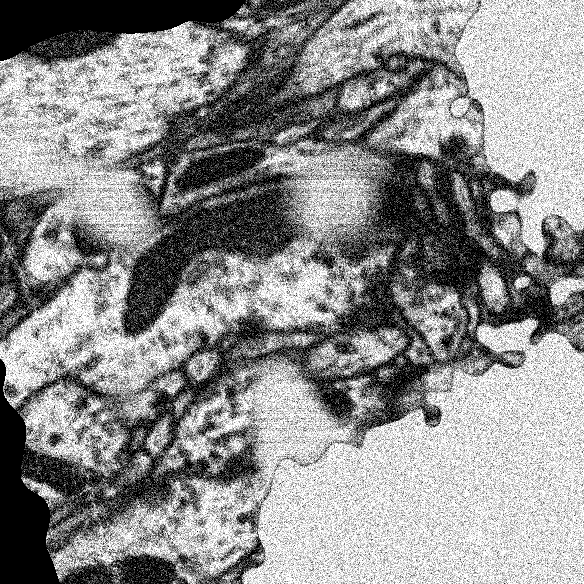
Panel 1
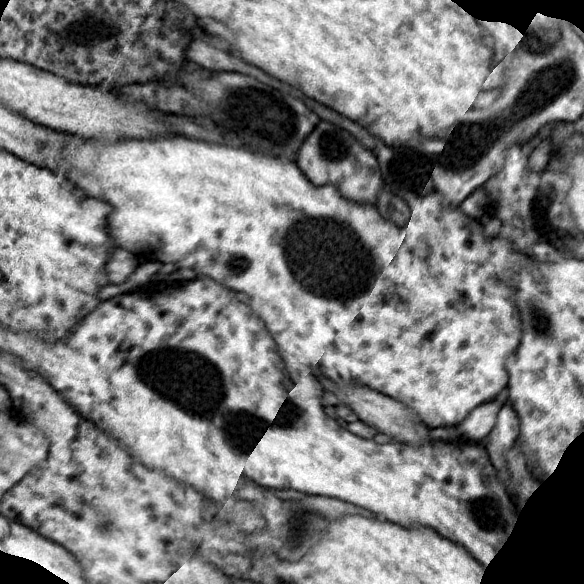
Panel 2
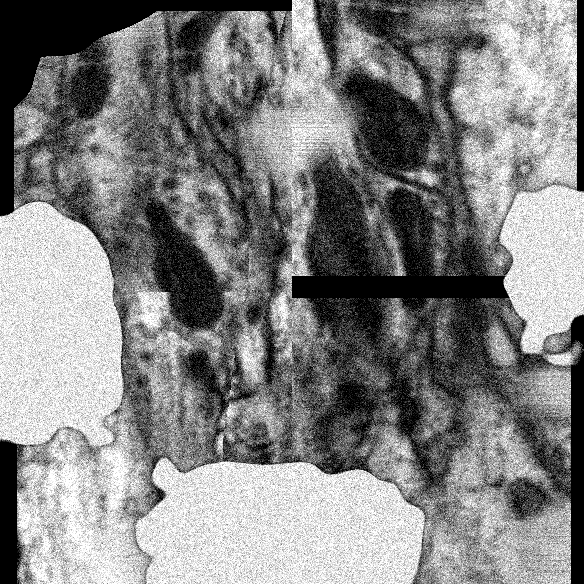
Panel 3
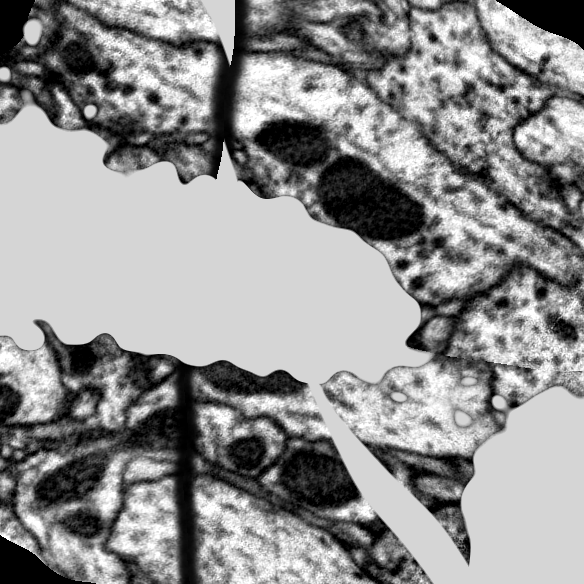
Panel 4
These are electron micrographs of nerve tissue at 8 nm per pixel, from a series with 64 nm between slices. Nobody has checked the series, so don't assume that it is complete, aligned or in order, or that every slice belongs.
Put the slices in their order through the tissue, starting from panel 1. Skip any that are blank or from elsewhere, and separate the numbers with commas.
1, 3, 4, 2

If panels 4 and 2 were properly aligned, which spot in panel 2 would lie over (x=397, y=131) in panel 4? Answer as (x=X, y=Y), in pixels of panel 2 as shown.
(x=166, y=453)

